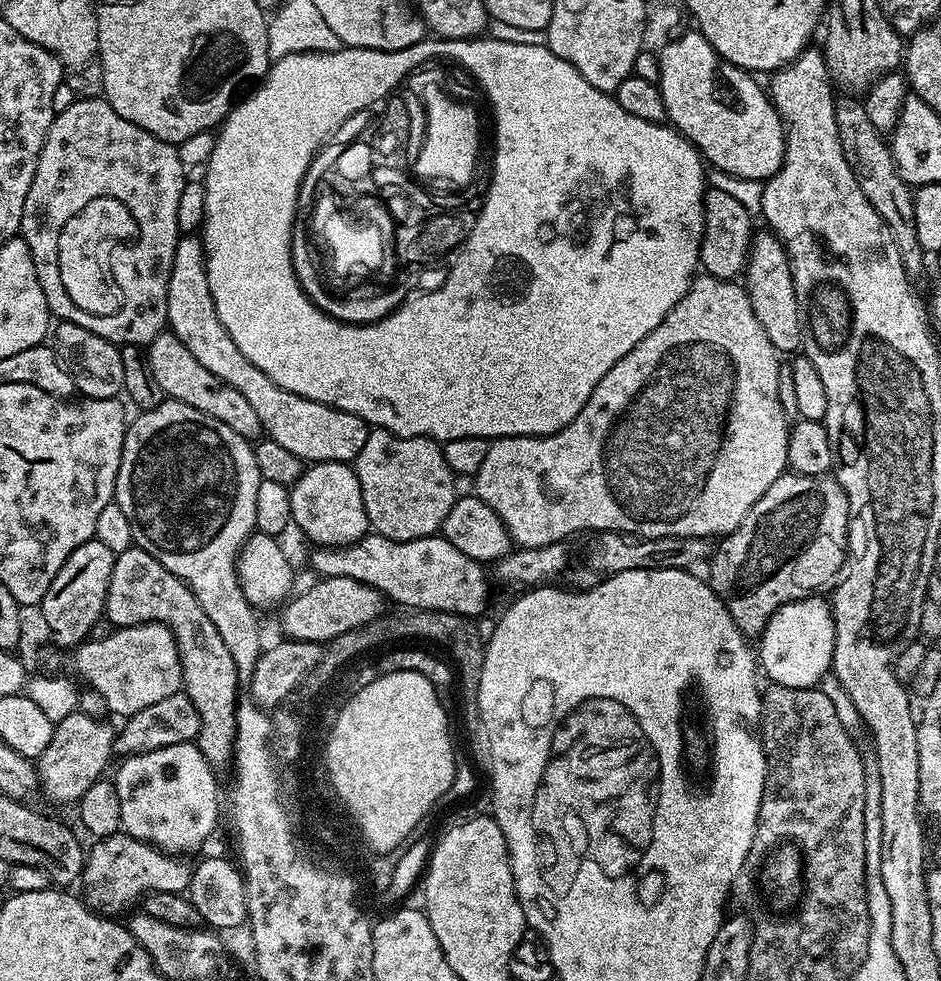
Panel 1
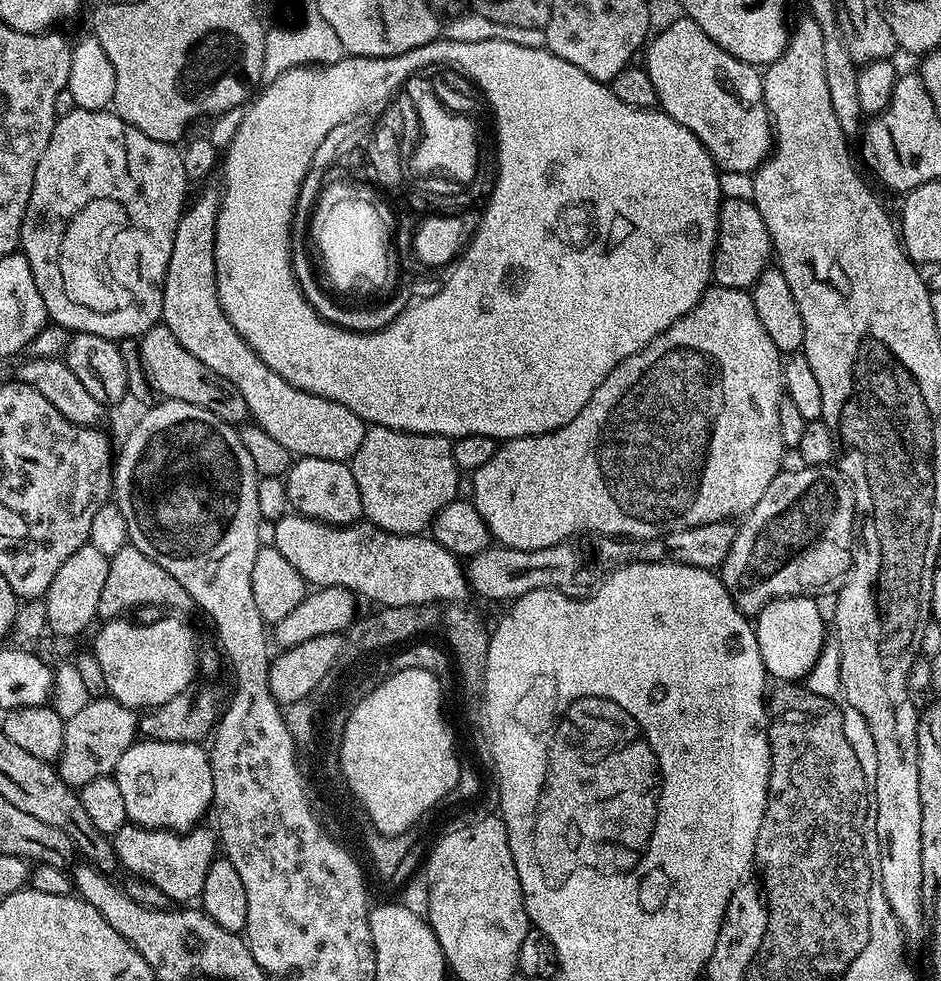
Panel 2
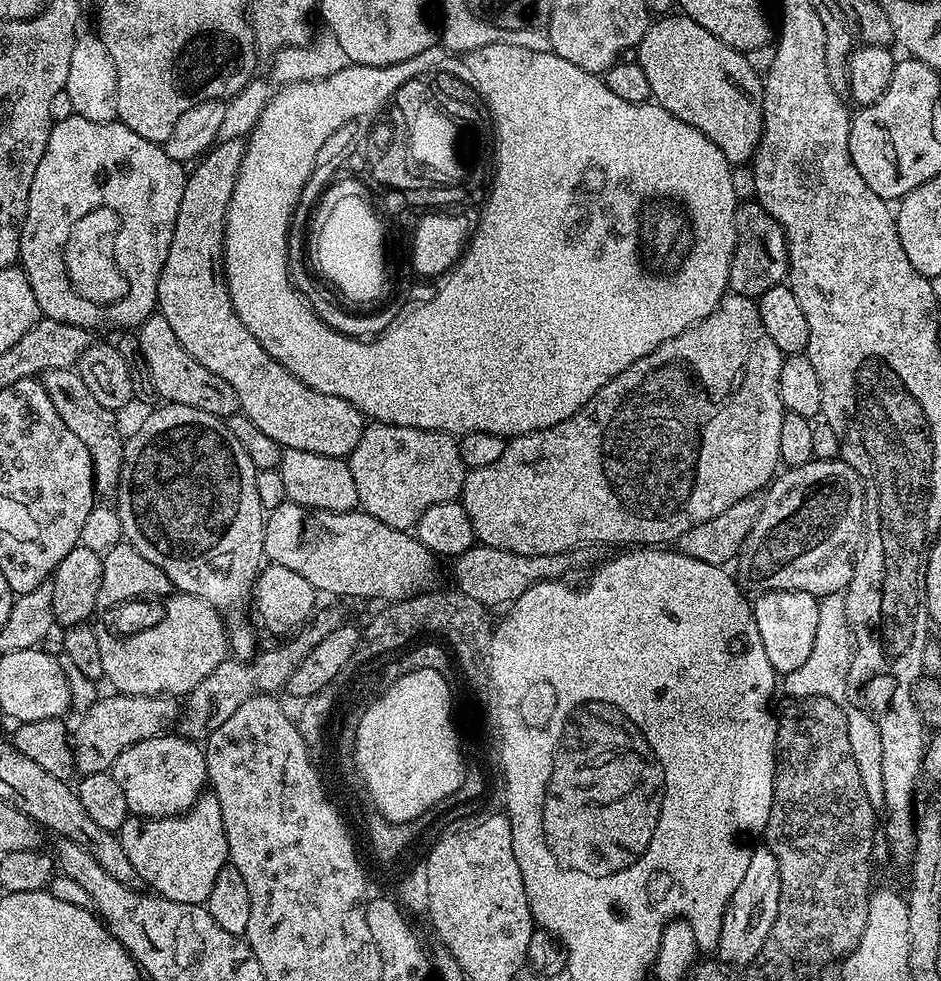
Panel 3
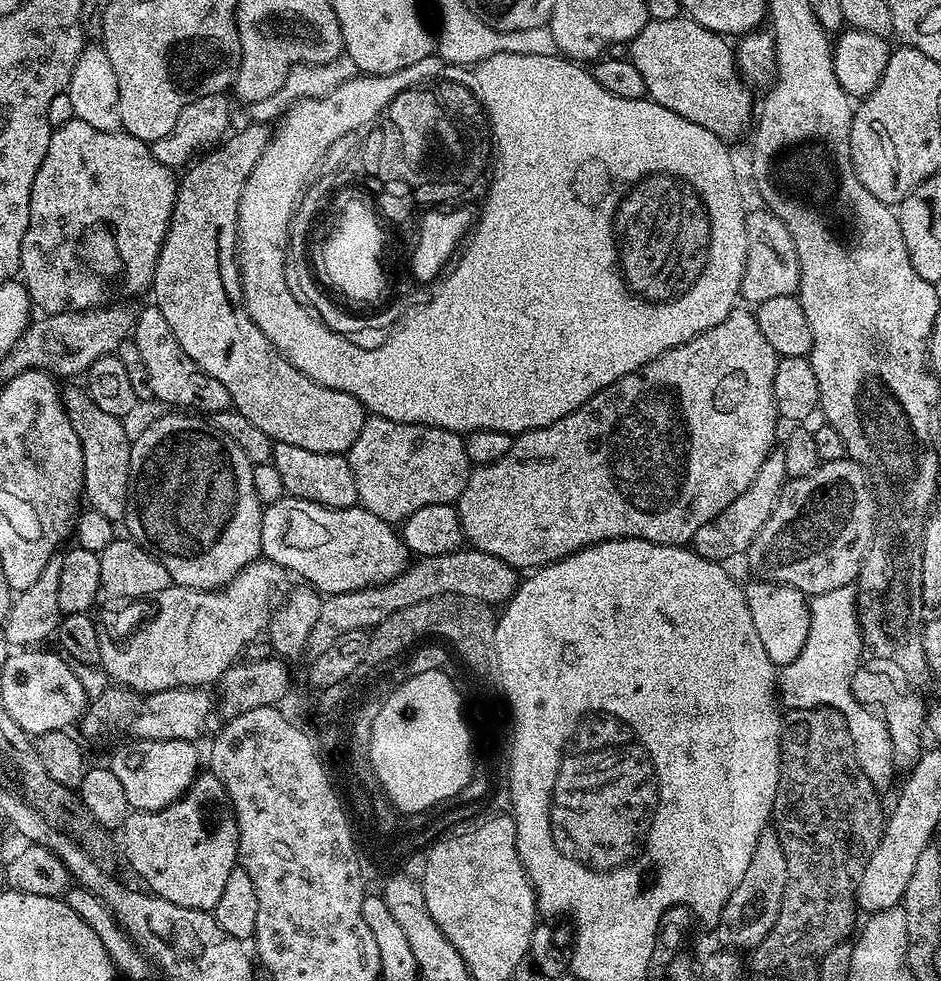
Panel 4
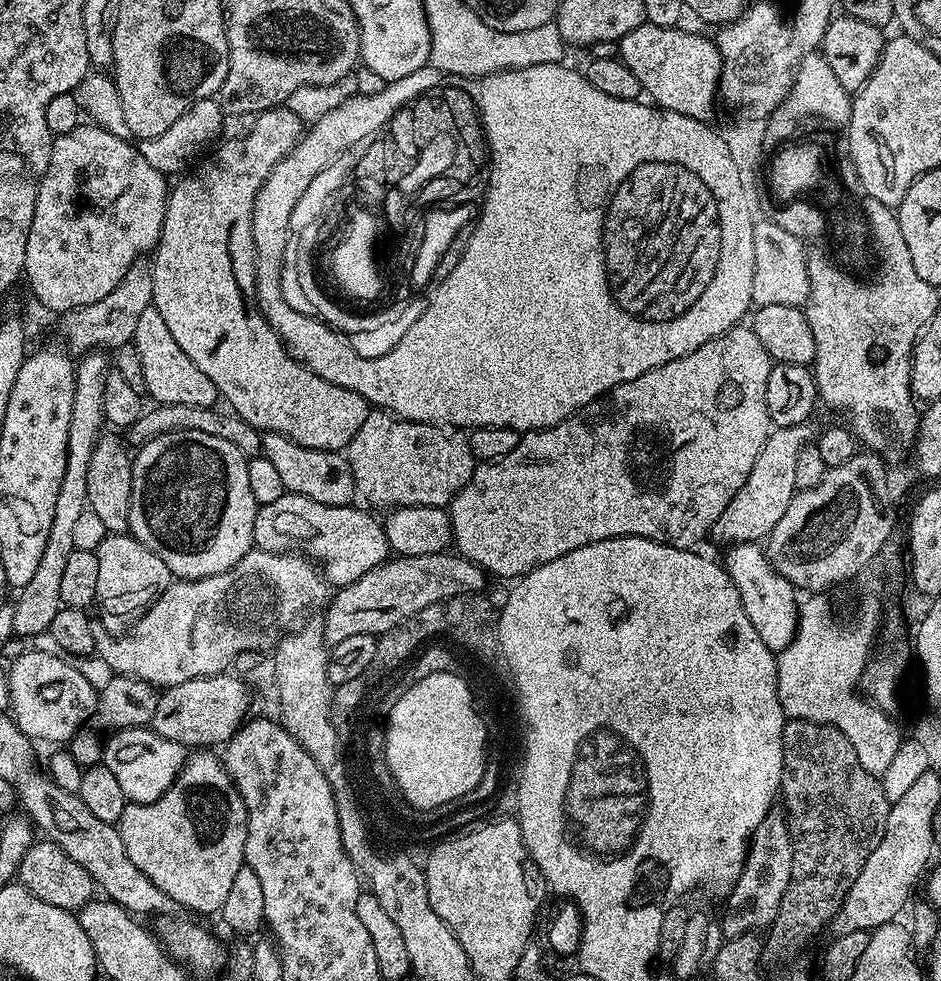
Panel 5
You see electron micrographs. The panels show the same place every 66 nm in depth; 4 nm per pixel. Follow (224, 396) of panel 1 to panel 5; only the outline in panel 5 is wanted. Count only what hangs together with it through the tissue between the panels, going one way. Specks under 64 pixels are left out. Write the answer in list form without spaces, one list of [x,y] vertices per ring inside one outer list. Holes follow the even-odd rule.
[[[154,307],[148,308],[138,318],[138,326],[134,329],[132,343],[138,350],[138,358],[142,358],[142,370],[146,377],[146,393],[153,396],[156,404],[185,404],[186,406],[217,407],[221,399],[220,391],[186,358],[182,346],[174,342],[174,334],[170,334],[162,314]]]

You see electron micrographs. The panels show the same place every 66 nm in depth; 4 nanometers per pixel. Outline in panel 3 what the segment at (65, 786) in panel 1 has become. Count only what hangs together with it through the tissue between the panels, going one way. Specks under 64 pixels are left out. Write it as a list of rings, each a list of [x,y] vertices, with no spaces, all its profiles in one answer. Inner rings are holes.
[[[101,695],[82,713],[76,728],[74,724],[70,739],[76,753],[76,772],[80,776],[109,771],[120,759],[122,750],[146,738],[165,735],[182,711],[181,705],[170,696],[111,695]]]

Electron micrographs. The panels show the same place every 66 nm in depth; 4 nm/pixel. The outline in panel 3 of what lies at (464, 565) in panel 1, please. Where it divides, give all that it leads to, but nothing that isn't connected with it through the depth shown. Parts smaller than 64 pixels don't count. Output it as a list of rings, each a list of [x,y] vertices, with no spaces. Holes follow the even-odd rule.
[[[286,502],[267,513],[264,521],[264,555],[271,563],[287,566],[288,569],[294,570],[294,574],[302,574],[302,578],[306,578],[306,582],[310,582],[310,586],[314,586],[317,593],[324,595],[325,592],[328,596],[357,596],[360,600],[380,600],[379,602],[406,600],[410,596],[419,596],[421,592],[431,589],[435,585],[432,583],[436,580],[436,564],[438,564],[437,557],[433,556],[430,550],[426,550],[426,546],[422,546],[422,542],[416,539],[411,531],[386,526],[386,522],[378,522],[378,518],[374,518],[366,511],[327,512],[291,502]]]

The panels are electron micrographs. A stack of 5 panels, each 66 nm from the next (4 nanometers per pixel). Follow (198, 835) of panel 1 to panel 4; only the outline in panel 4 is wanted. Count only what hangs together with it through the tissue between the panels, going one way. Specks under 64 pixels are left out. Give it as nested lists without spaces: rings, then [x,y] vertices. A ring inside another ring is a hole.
[[[135,738],[129,739],[129,744],[124,744],[116,753],[112,756],[112,761],[110,761],[110,767],[114,774],[118,774],[118,782],[122,782],[123,790],[126,794],[126,802],[128,803],[129,809],[135,810],[137,812],[157,812],[162,810],[166,806],[170,806],[174,803],[180,795],[187,790],[187,788],[192,785],[192,781],[196,779],[198,775],[198,769],[202,764],[202,756],[196,753],[197,745],[190,740],[137,740]]]

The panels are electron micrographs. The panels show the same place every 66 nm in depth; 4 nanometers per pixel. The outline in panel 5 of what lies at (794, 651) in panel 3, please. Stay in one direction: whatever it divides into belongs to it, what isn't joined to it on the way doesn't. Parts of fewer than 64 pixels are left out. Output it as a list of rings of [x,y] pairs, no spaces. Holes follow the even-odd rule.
[[[759,543],[733,544],[727,549],[728,557],[722,560],[727,568],[738,594],[742,598],[742,606],[746,606],[746,618],[758,630],[758,638],[766,642],[773,654],[779,654],[790,646],[799,626],[800,604],[798,590],[769,562],[765,549]]]

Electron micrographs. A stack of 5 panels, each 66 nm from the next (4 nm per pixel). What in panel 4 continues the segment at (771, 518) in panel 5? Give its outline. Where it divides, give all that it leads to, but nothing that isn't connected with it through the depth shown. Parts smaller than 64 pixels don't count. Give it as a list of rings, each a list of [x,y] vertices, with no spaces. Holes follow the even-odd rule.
[[[774,450],[768,455],[766,462],[762,462],[754,482],[746,486],[746,490],[742,490],[742,494],[738,494],[738,498],[734,498],[734,502],[730,502],[730,506],[726,506],[726,510],[718,514],[718,518],[710,518],[706,526],[698,526],[698,534],[694,534],[690,542],[692,551],[702,558],[717,562],[729,562],[728,560],[734,559],[735,556],[743,557],[754,538],[758,538],[758,530],[766,526],[766,520],[770,518],[780,497],[780,491],[788,479],[783,451]]]

